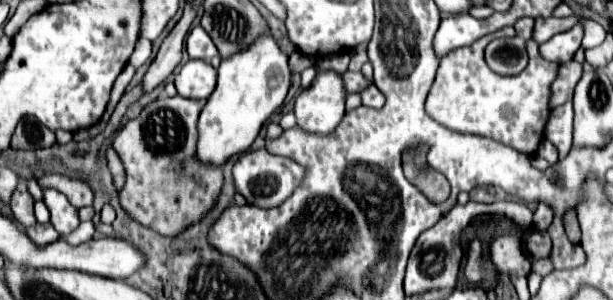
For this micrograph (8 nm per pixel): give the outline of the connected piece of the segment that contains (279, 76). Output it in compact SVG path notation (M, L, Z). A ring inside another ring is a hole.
M260 37L246 53L224 59L218 69L218 85L208 97L198 119L196 157L202 165L220 165L236 155L248 151L258 137L264 121L284 103L290 87L288 57L280 51L274 37Z

